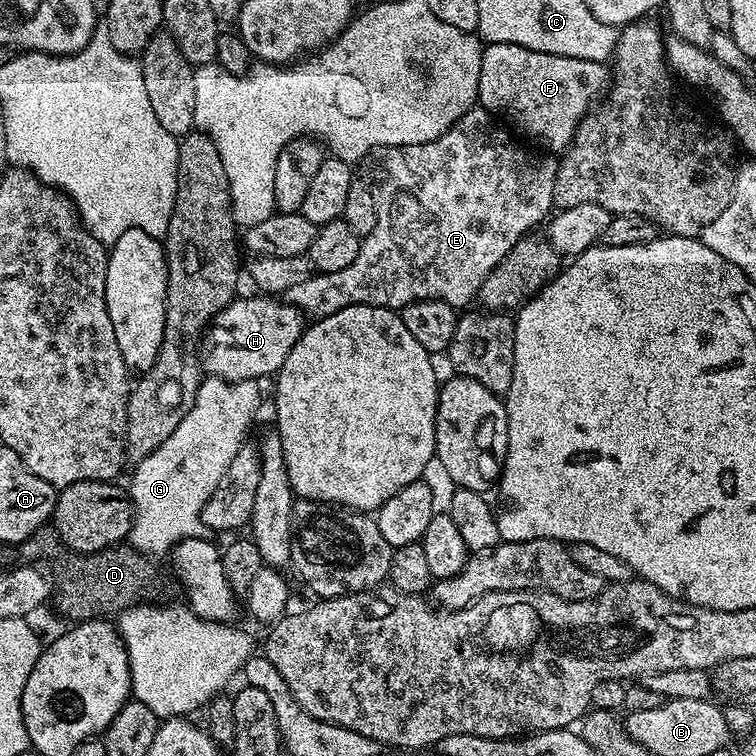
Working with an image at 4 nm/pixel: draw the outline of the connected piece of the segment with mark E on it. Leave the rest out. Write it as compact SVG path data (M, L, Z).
M474 106L470 110L466 110L466 114L462 114L462 118L458 118L458 122L454 122L452 128L430 142L415 144L414 146L377 148L375 152L369 152L366 157L366 165L368 164L366 180L371 185L374 202L378 206L378 222L374 226L374 230L370 235L361 239L358 258L354 258L354 262L350 262L350 266L333 272L321 272L313 275L311 280L302 282L302 286L294 286L294 290L286 293L287 303L296 305L301 312L312 318L329 316L346 306L354 306L355 304L369 304L379 308L399 310L415 300L441 300L454 309L467 309L471 305L468 303L473 303L476 300L476 292L482 286L484 279L490 274L490 270L494 270L494 266L498 266L498 262L502 262L502 258L506 258L506 254L523 236L529 235L535 229L532 228L535 224L541 223L540 225L543 225L549 219L554 208L552 195L554 194L554 182L556 181L557 157L552 154L535 156L534 153L527 152L507 132L509 129L503 123L500 123L501 125L496 123L500 122L487 108Z

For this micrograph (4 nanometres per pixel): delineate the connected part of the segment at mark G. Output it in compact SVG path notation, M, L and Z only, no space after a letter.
M217 376L201 379L198 398L194 398L194 406L178 422L178 430L154 450L145 460L135 465L136 473L132 476L132 530L131 547L157 558L171 553L179 540L189 540L191 536L200 536L202 532L201 516L207 500L223 482L227 467L234 462L234 456L241 444L245 443L248 427L256 416L256 407L260 404L261 385L254 380L223 380Z

